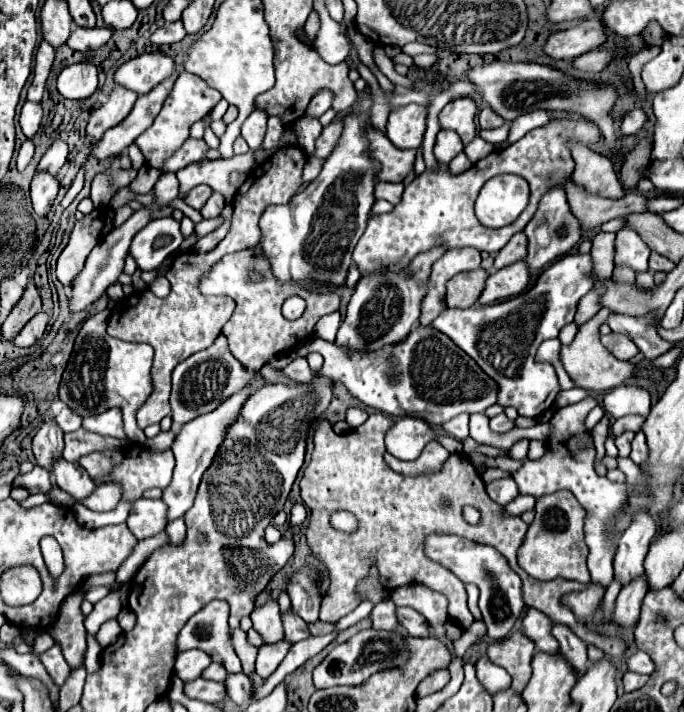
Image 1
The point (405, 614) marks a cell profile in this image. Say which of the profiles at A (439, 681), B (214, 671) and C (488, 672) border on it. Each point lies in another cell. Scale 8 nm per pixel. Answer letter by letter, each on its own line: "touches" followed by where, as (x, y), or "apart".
A: apart
B: apart
C: apart

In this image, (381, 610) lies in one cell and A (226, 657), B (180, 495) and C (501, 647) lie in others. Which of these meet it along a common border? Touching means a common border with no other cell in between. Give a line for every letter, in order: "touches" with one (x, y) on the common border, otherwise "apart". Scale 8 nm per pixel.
A: apart
B: apart
C: apart

